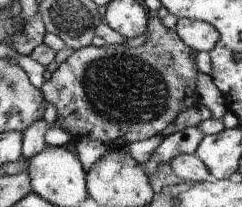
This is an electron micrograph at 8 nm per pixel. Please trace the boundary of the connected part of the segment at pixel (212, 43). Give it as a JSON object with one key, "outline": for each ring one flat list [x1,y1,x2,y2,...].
{"outline":[[180,17,175,26,178,36,185,45,198,53,202,50,210,52,217,44,219,32,209,22]]}

